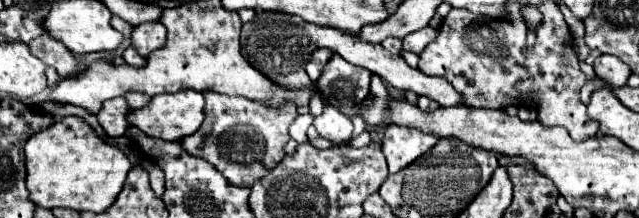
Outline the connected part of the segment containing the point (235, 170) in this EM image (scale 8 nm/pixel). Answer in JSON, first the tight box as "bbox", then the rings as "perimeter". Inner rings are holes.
{"bbox":[181,90,299,186],"perimeter":[[[205,90],[205,120],[197,134],[181,138],[181,146],[195,158],[213,164],[229,184],[253,186],[269,170],[273,170],[285,156],[283,146],[289,140],[289,126],[299,116],[297,106],[287,100],[283,106],[273,108],[249,98],[231,98],[213,90]]]}

